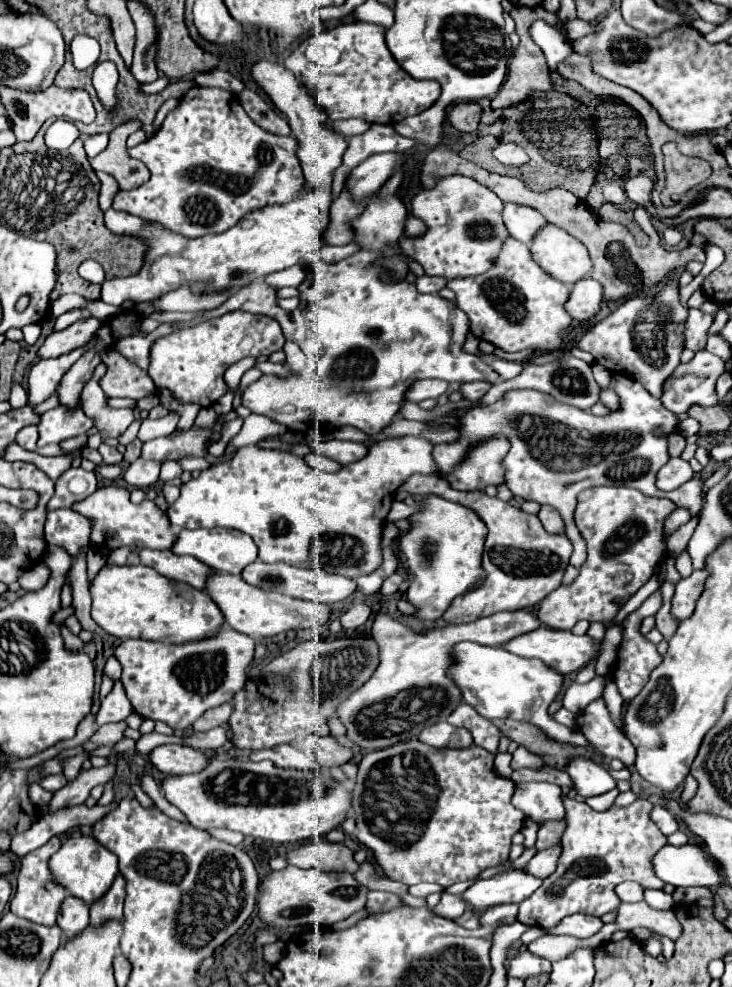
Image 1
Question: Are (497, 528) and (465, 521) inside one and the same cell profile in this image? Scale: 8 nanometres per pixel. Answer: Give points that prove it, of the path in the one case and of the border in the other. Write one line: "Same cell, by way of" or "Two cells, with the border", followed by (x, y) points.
Two cells, with the border (436, 495), (471, 509), (486, 524), (487, 535), (484, 541), (483, 566)

